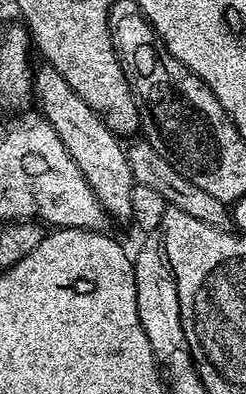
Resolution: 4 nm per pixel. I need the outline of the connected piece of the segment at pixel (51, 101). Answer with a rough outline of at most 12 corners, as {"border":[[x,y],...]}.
{"border":[[48,65],[37,110],[113,222],[132,220],[123,140]]}

